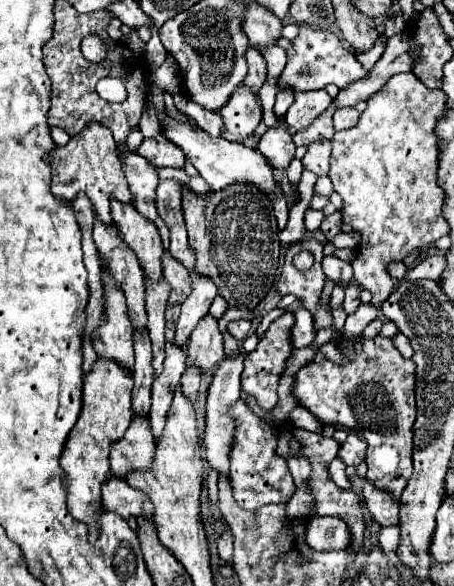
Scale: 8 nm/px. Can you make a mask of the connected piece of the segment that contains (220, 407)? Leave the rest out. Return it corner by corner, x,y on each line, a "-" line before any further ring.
239,354
237,358
225,358
215,374
213,382
209,386
209,396
207,396
207,426
205,426
205,456
209,466
219,474
229,480
229,452
233,448
233,436
235,436
235,420
229,414
229,408
239,400
241,394
241,370
243,370
243,356

